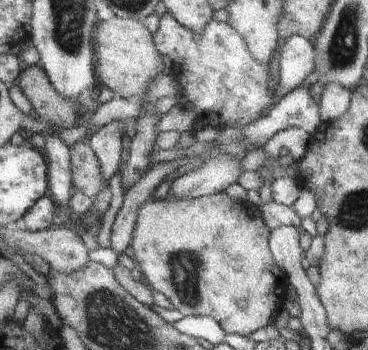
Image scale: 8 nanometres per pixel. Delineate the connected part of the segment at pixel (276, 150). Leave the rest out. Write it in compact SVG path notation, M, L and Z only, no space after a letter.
M287 128L277 132L267 144L263 147L269 158L280 158L281 150L289 150L294 161L299 161L305 152L307 152L307 144L309 144L310 135L299 128Z

